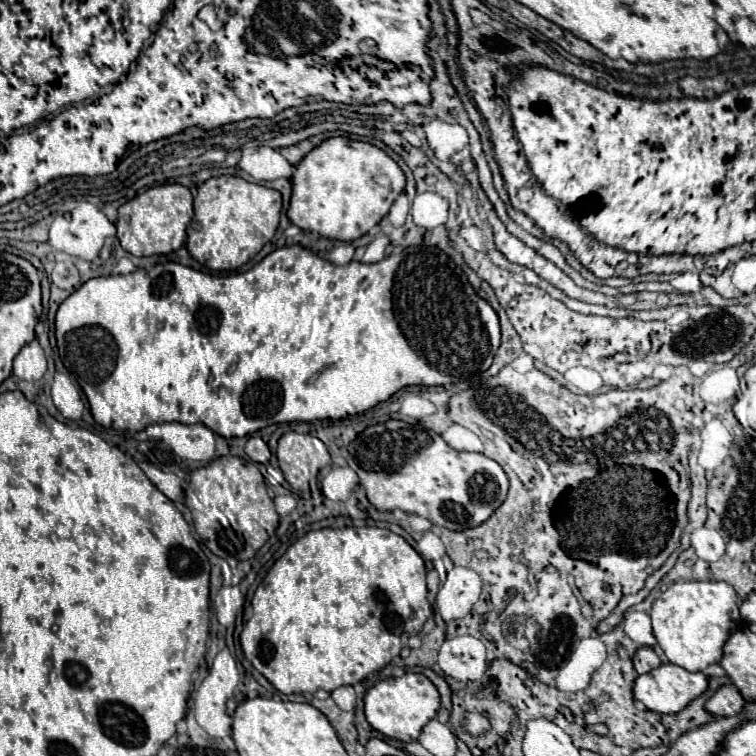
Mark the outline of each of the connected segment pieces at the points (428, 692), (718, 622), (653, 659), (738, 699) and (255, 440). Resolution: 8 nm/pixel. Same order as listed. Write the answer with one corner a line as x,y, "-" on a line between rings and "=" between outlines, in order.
406,673
404,677
392,677
392,679
384,679
380,683
376,683
372,689
368,689
366,697
364,697
364,713
366,713
366,719
368,723
384,733
386,737
392,737
392,739
400,739
400,741
416,741
422,727
436,717
440,709
440,693
436,689
436,685
422,673
=
724,581
674,583
654,601
650,617
654,637
668,661
688,671
704,671
708,665
718,663
726,639
740,627
736,591
=
640,647
640,649
634,653
634,669
636,669
638,675
648,673
648,671
660,667
660,665
662,665
660,657
658,657
658,655
654,653
654,649
650,649
650,647
=
722,685
706,703
706,709
716,717
730,717
734,713
740,713
744,707
744,697
740,695
738,687
=
256,433
249,436
245,446
245,453
252,462
266,464
266,461
270,459
270,449
267,443
262,441
260,434

